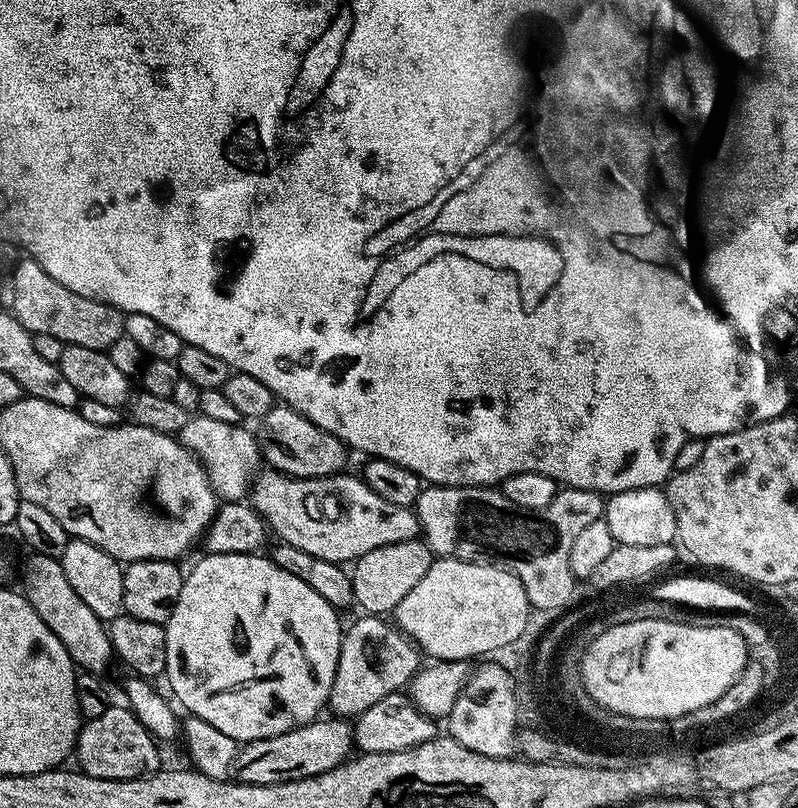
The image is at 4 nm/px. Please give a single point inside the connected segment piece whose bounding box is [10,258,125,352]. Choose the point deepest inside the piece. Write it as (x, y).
(45, 308)

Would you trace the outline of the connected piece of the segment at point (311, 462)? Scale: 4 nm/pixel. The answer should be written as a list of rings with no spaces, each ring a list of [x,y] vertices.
[[[285,404],[274,405],[261,418],[260,425],[262,425],[262,430],[259,431],[258,439],[261,446],[261,455],[265,463],[275,471],[296,477],[322,477],[337,475],[345,469],[343,466],[346,462],[346,454],[348,454],[347,445],[343,444],[336,435],[330,434],[322,427],[315,426],[300,412],[294,411],[291,406]]]

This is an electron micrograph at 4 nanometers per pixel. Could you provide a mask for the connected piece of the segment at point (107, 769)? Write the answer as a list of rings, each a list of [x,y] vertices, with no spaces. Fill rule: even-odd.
[[[110,706],[106,714],[87,721],[81,727],[76,738],[75,759],[80,759],[79,771],[94,778],[107,780],[133,780],[139,776],[150,776],[161,771],[160,752],[157,741],[142,726],[131,708],[127,706]]]

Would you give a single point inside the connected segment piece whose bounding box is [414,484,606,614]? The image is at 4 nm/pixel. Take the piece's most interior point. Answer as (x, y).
(480, 524)

